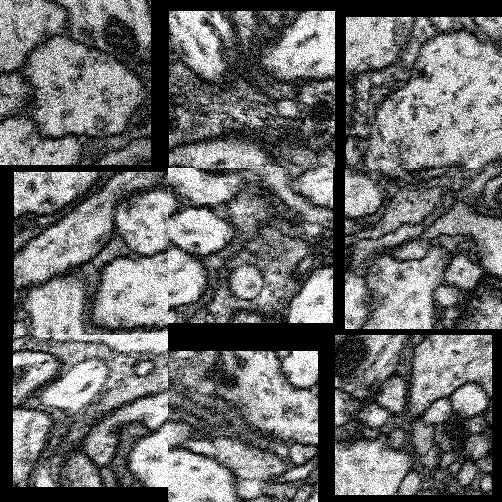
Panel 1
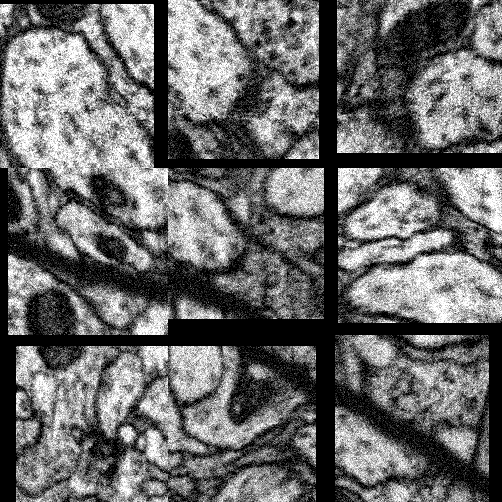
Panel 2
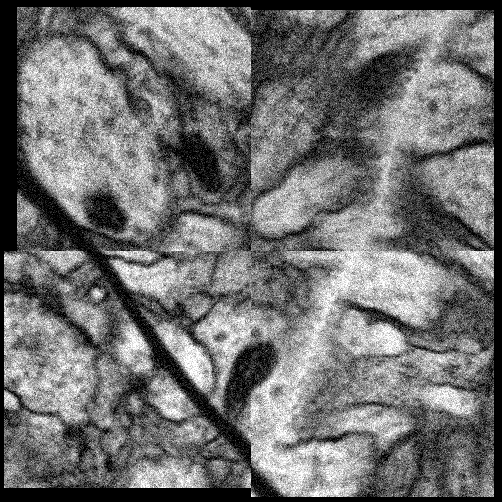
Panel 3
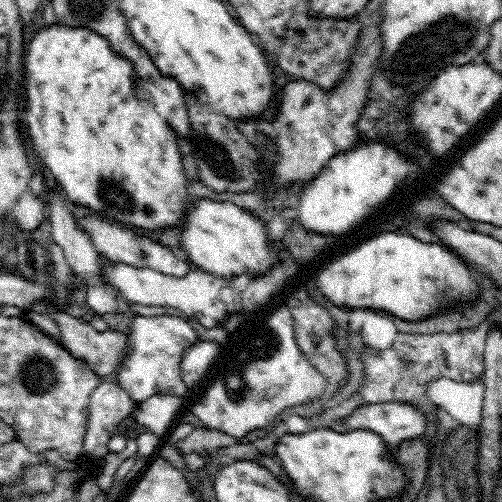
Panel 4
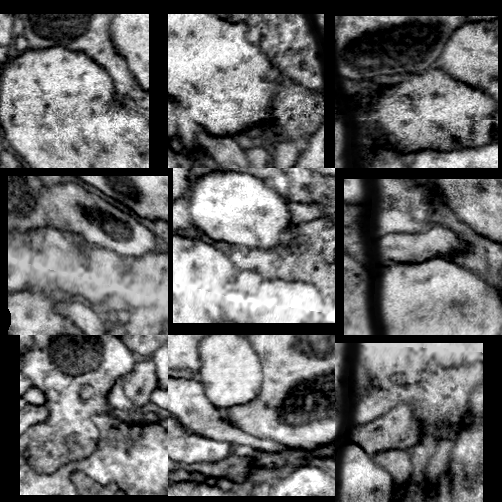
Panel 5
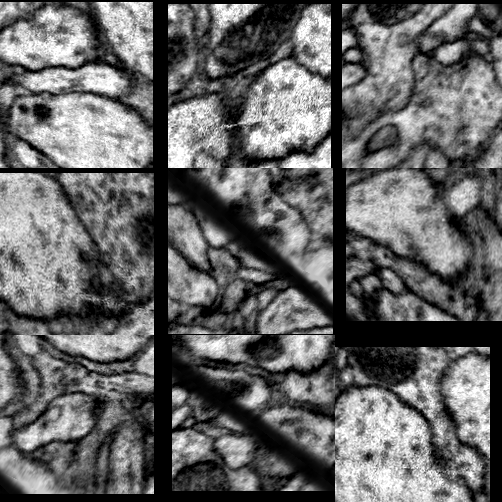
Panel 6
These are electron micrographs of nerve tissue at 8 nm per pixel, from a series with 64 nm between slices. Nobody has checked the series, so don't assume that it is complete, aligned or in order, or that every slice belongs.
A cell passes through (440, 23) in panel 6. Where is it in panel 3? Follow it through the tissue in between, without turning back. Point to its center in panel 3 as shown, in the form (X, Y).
(114, 382)

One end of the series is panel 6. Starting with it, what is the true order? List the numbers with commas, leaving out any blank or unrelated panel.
6, 5, 2, 4, 3, 1

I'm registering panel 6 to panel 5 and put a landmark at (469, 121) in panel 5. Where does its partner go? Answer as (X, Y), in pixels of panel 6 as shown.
(304, 114)

